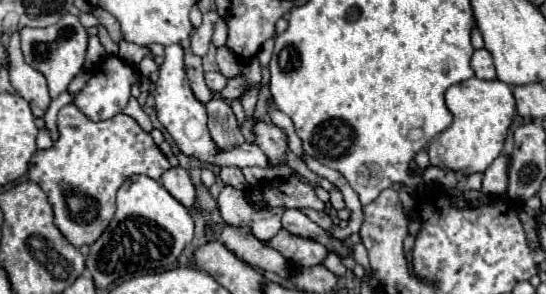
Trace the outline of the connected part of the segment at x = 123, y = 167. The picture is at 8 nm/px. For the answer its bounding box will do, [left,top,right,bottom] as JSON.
[28,102,170,248]

